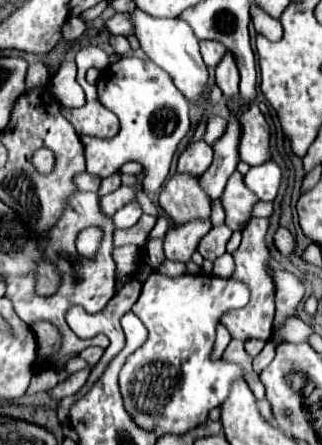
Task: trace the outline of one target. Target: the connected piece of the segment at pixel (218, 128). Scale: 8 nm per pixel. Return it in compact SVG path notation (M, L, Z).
M219 115L219 119L209 119L209 125L207 125L207 131L205 131L203 141L207 141L213 147L215 139L219 139L219 135L223 135L225 129L227 129L227 119L225 117Z

